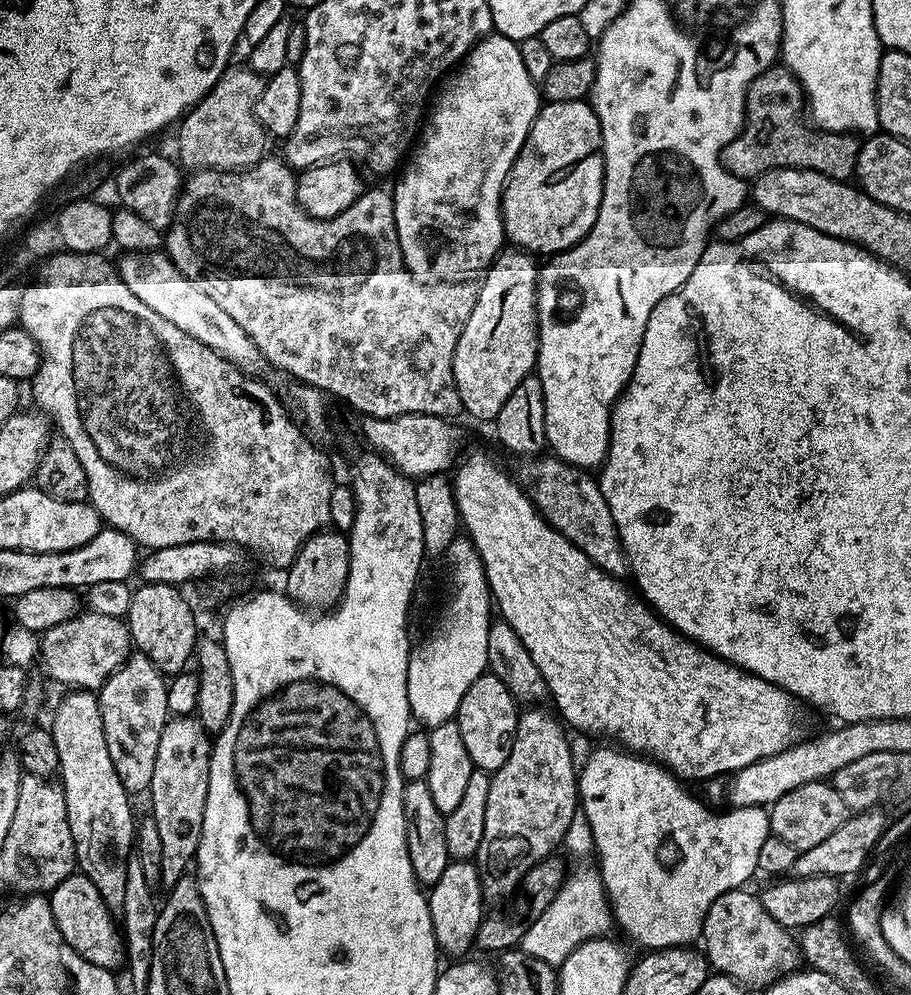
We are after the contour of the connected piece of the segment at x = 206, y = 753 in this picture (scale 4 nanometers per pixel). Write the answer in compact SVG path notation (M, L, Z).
M195 715L172 716L158 738L158 758L154 758L154 778L146 793L152 799L150 818L158 826L162 842L160 884L173 888L193 867L202 838L202 818L206 810L206 794L210 780L212 740Z

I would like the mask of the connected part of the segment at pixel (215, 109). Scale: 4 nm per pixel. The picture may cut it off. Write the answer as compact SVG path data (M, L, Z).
M230 66L218 82L182 119L177 127L179 163L188 170L239 171L251 168L265 157L267 132L258 122L255 109L265 79L253 70Z

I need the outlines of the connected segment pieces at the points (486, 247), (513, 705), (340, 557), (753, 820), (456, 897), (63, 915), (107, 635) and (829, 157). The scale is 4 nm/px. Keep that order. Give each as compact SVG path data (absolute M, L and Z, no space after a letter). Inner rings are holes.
M489 34L484 39L477 40L459 67L447 77L446 83L435 93L434 99L427 109L426 119L419 129L418 143L411 149L406 163L403 165L403 167L405 166L404 173L401 174L400 181L397 182L396 188L394 187L392 192L392 209L394 210L400 253L403 254L404 264L414 279L425 285L441 282L464 282L472 278L475 272L477 274L483 273L488 265L500 255L506 244L504 220L500 216L500 200L504 196L504 185L541 107L541 93L538 91L538 85L530 78L530 74L526 74L526 65L522 63L519 43L499 34Z
M479 676L474 686L466 690L454 719L458 730L462 730L462 739L472 763L479 771L497 772L508 761L516 737L517 715L518 701L512 697L510 690L506 690L506 686L502 686L497 676Z
M339 530L315 532L298 550L288 565L288 588L286 594L293 602L308 610L328 610L339 604L344 595L346 578L350 570L349 537ZM320 608L320 609L316 609Z
M608 746L612 748L596 748L588 756L584 768L578 772L578 808L590 822L590 830L594 838L594 860L598 865L598 871L604 889L608 895L610 905L610 916L613 921L620 923L620 928L632 940L637 940L641 944L641 949L655 950L658 948L674 948L684 946L689 943L691 936L699 937L704 930L704 919L710 910L710 906L722 894L735 892L743 889L744 884L752 875L758 872L758 853L762 842L770 835L768 826L767 811L753 808L737 808L731 810L713 810L703 799L695 800L686 789L685 785L673 773L669 772L662 764L656 763L651 758L645 758L643 755L635 752L629 752L620 746Z
M452 860L446 866L442 878L438 878L438 882L431 885L427 898L437 949L443 955L445 952L446 955L452 956L448 958L467 957L468 947L471 949L475 945L476 931L486 915L484 887L480 884L480 869L472 860Z
M73 872L49 893L51 913L54 914L55 924L63 936L64 943L91 965L108 971L115 971L125 963L125 943L117 921L112 918L113 911L102 901L98 888L84 873Z
M84 610L79 615L46 629L39 637L38 660L44 663L44 672L52 680L65 684L68 690L99 690L133 655L134 645L127 623L121 618L109 618L106 614L94 614Z
M773 66L767 68L765 72L760 72L758 78L754 78L748 91L744 129L725 146L720 154L720 163L731 176L738 176L745 182L775 168L805 168L821 172L835 180L848 182L853 179L856 159L860 153L861 141L856 139L855 135L847 132L826 132L809 126L806 123L804 90L796 81L796 75L783 66Z

